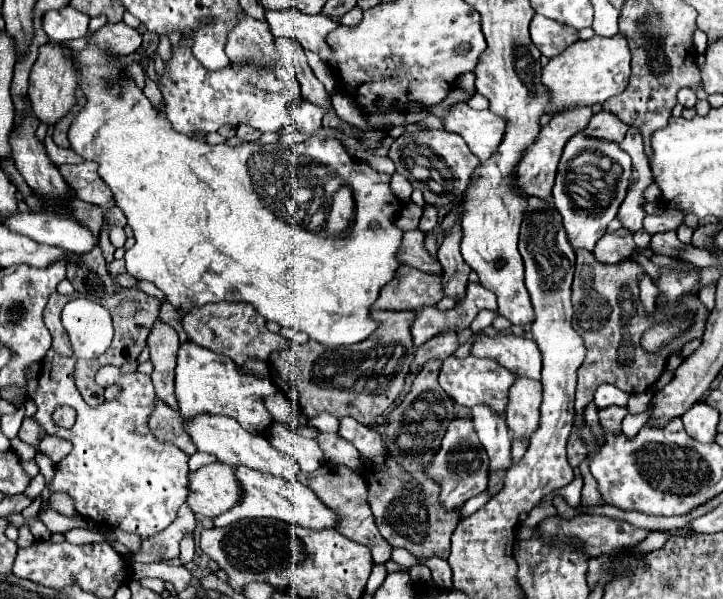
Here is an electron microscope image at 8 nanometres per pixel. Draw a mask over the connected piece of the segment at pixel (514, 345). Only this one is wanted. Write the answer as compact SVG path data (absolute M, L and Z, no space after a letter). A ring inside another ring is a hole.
M482 330L474 332L474 344L470 354L476 358L492 358L506 366L516 376L526 376L540 380L542 358L534 340L516 334L496 334L488 336Z

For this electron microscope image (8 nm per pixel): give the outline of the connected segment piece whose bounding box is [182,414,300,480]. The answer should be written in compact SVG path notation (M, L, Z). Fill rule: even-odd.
M196 414L194 418L182 420L182 426L184 426L186 434L192 438L192 442L196 444L196 448L200 452L214 454L224 464L244 464L248 468L270 472L270 474L282 476L286 480L296 480L296 474L300 470L296 460L292 460L290 456L272 448L272 444L262 434L250 434L248 430L244 430L230 416L224 416L224 414Z

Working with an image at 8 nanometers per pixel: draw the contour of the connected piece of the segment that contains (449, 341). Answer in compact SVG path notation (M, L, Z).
M444 330L436 336L432 336L426 344L422 344L416 350L416 358L414 358L414 366L412 370L418 372L422 368L422 364L430 358L448 358L450 354L454 354L454 350L458 348L458 334L454 330Z

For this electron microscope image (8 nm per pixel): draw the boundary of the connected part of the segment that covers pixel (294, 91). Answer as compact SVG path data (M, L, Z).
M182 38L178 48L172 48L172 60L166 64L168 74L162 76L162 94L166 100L166 116L170 124L174 126L176 132L182 132L186 136L196 136L196 134L208 134L216 132L220 126L240 126L248 124L260 132L276 132L292 123L290 110L294 110L302 102L302 92L300 92L300 82L290 70L276 68L276 70L262 70L254 66L228 66L226 70L220 72L210 72L206 70L190 52L190 40Z

